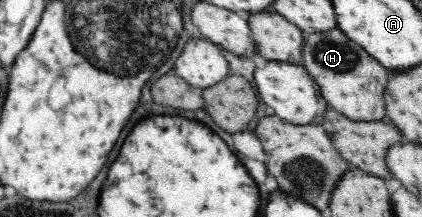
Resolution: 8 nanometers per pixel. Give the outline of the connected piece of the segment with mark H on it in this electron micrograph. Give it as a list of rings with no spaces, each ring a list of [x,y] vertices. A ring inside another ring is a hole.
[[[339,27],[302,32],[300,64],[308,70],[321,91],[326,107],[337,110],[353,121],[385,119],[383,88],[388,68],[351,40]]]

